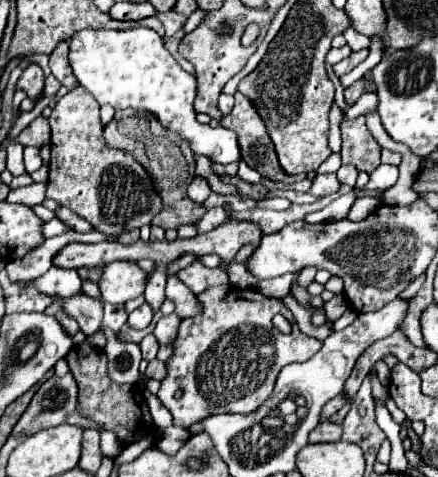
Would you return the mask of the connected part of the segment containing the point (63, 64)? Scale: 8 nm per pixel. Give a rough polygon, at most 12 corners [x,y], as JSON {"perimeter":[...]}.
{"perimeter":[[59,42],[51,52],[53,76],[73,90],[79,86],[67,62],[69,42]]}

